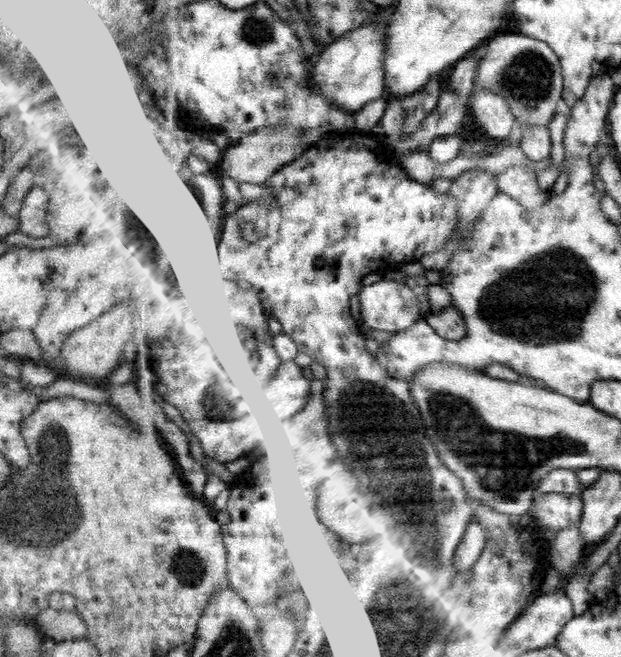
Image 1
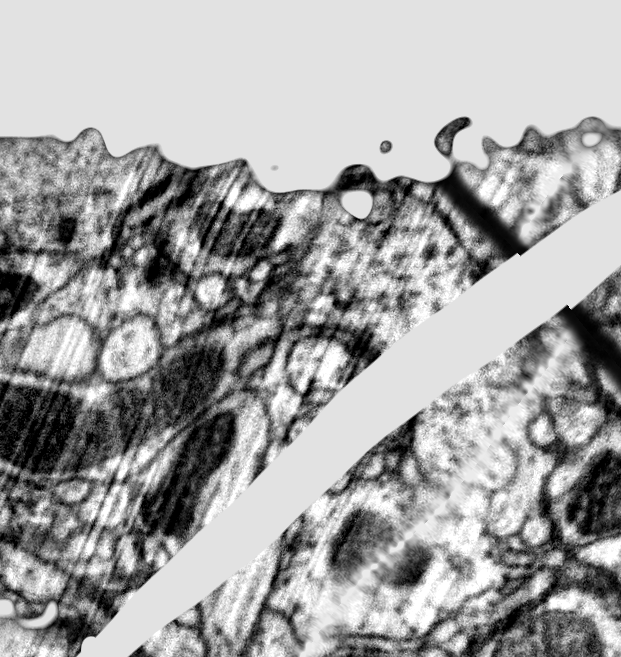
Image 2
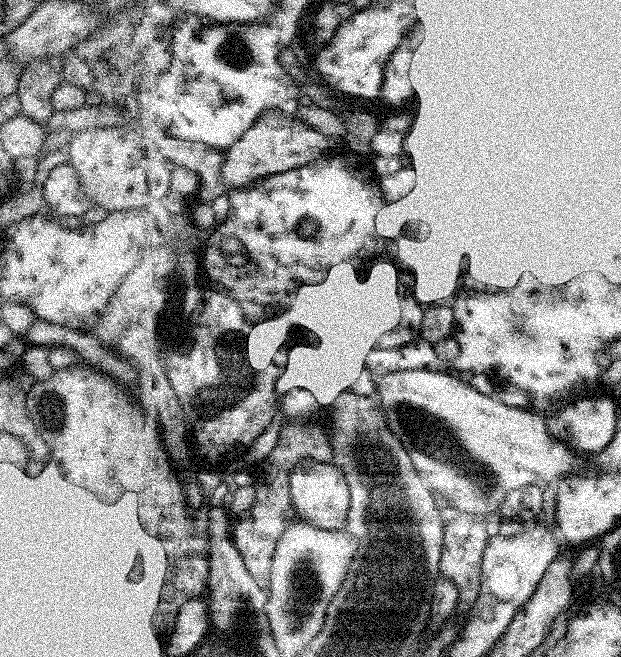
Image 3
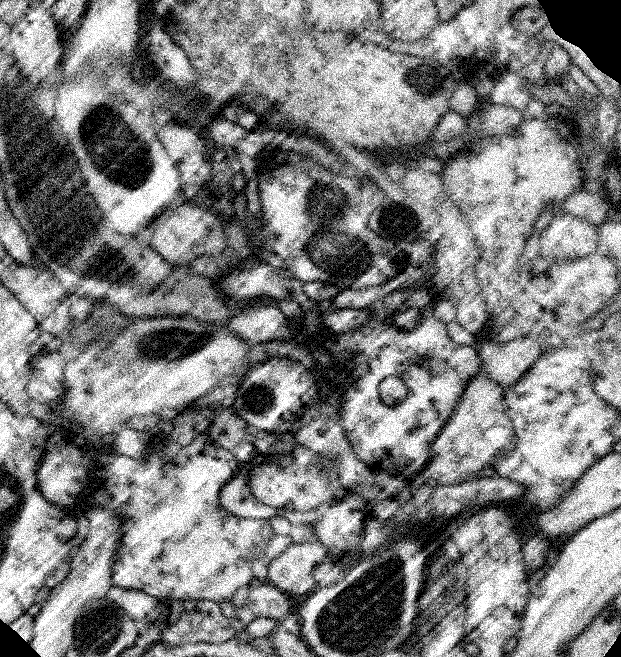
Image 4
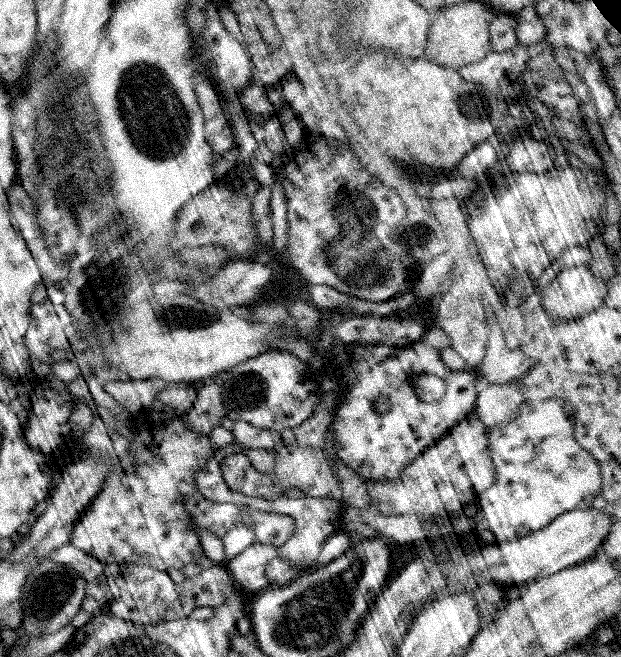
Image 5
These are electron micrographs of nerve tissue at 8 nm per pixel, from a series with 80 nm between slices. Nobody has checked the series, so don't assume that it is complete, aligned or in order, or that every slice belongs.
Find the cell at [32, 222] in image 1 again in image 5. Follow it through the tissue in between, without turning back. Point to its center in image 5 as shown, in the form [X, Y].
[575, 292]

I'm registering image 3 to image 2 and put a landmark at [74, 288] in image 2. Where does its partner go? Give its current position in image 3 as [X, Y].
[249, 553]

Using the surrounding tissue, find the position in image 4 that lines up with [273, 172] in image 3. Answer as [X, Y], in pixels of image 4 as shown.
[454, 401]

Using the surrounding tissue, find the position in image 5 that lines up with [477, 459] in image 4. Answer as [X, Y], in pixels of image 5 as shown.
[451, 486]

